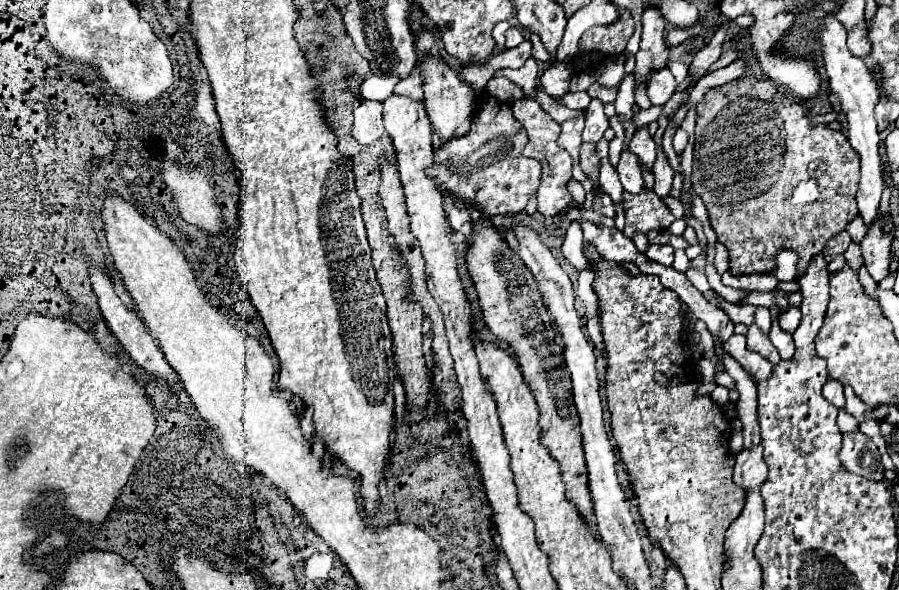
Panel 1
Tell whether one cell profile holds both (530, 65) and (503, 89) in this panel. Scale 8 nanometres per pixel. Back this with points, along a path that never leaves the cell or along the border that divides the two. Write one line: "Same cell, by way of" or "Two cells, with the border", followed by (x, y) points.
Two cells, with the border (501, 73), (505, 75), (505, 78), (511, 80), (513, 84), (517, 84), (528, 97)

